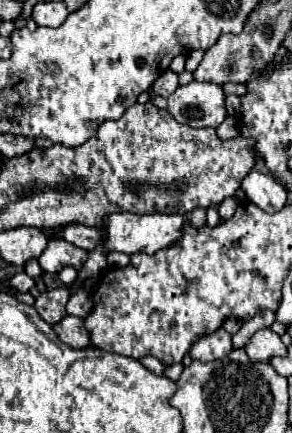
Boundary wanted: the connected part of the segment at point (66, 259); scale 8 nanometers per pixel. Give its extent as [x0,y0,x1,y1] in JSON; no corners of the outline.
[38,240,86,274]

